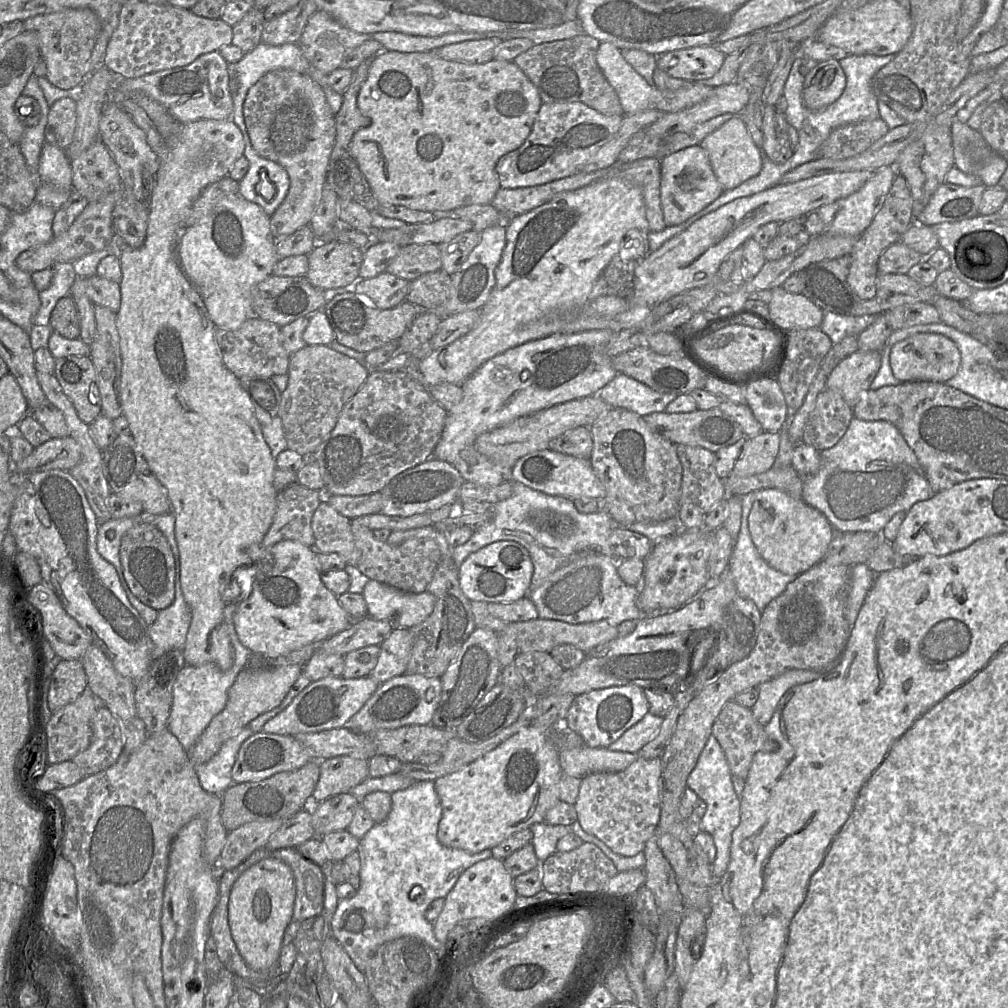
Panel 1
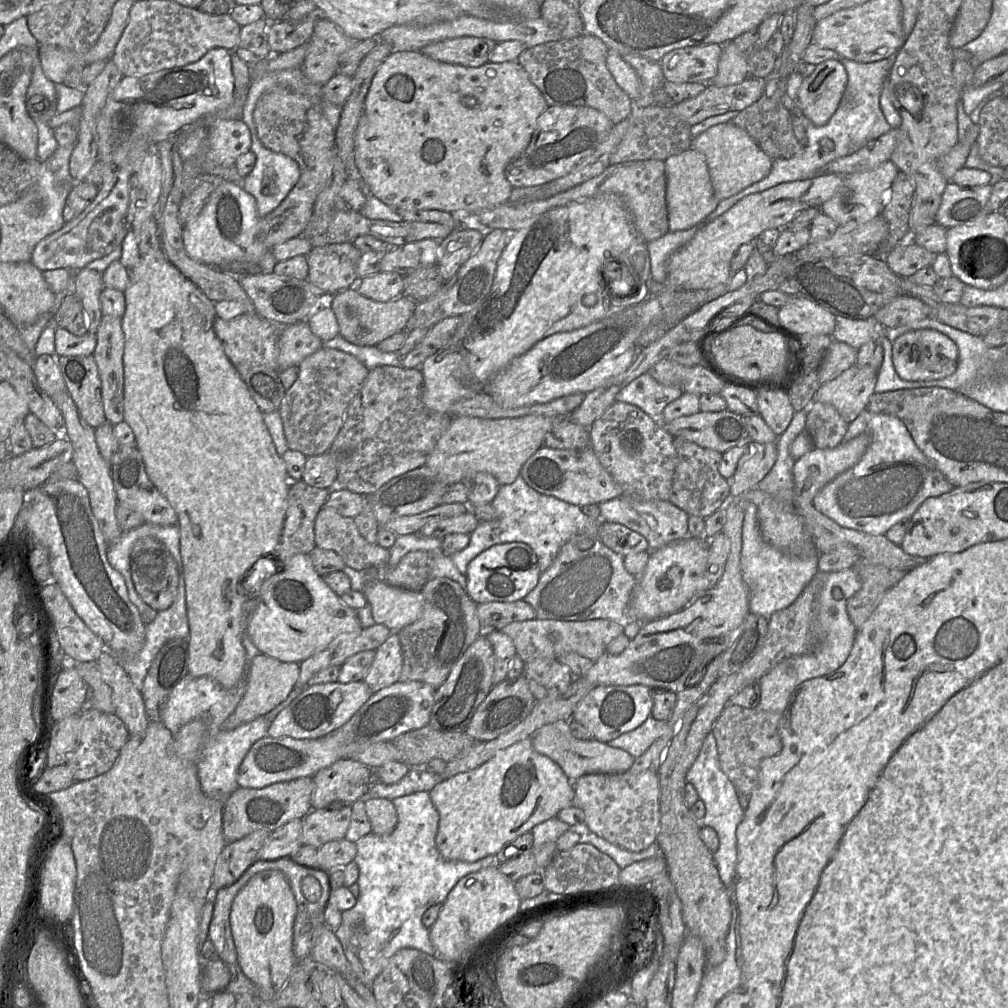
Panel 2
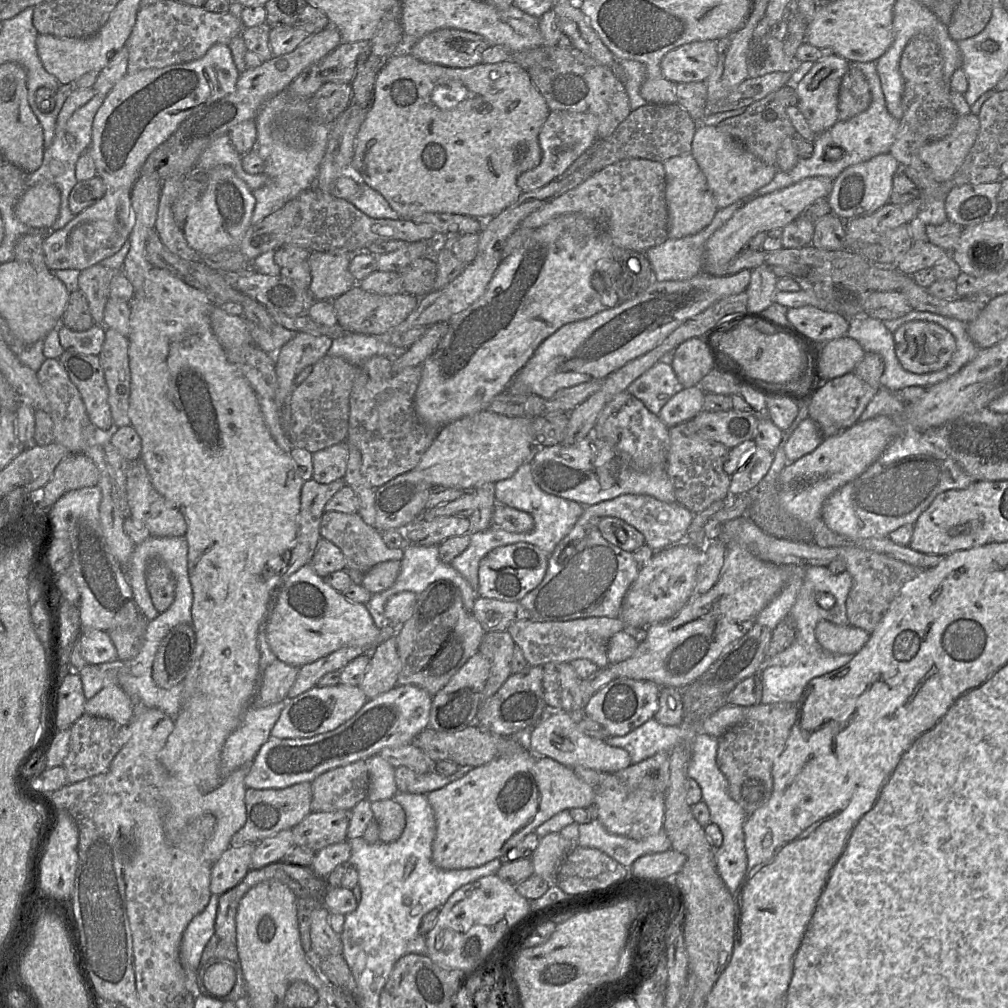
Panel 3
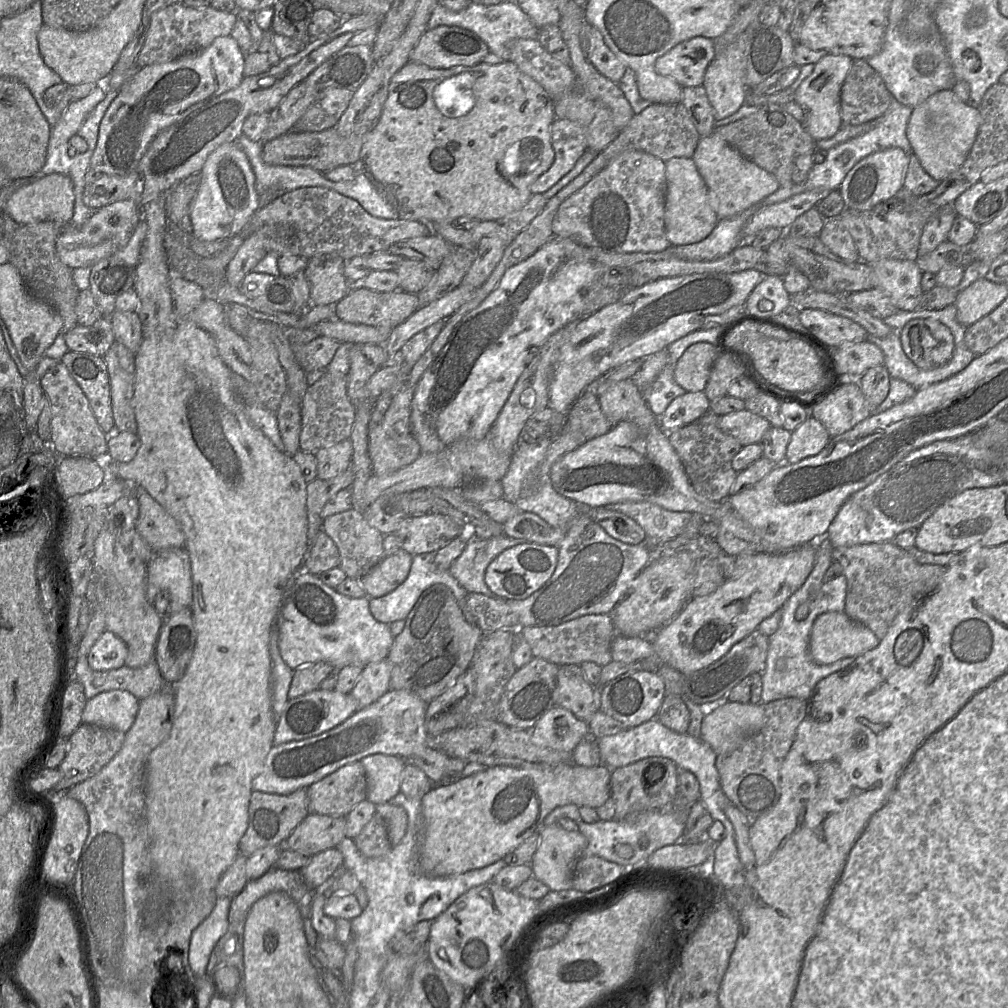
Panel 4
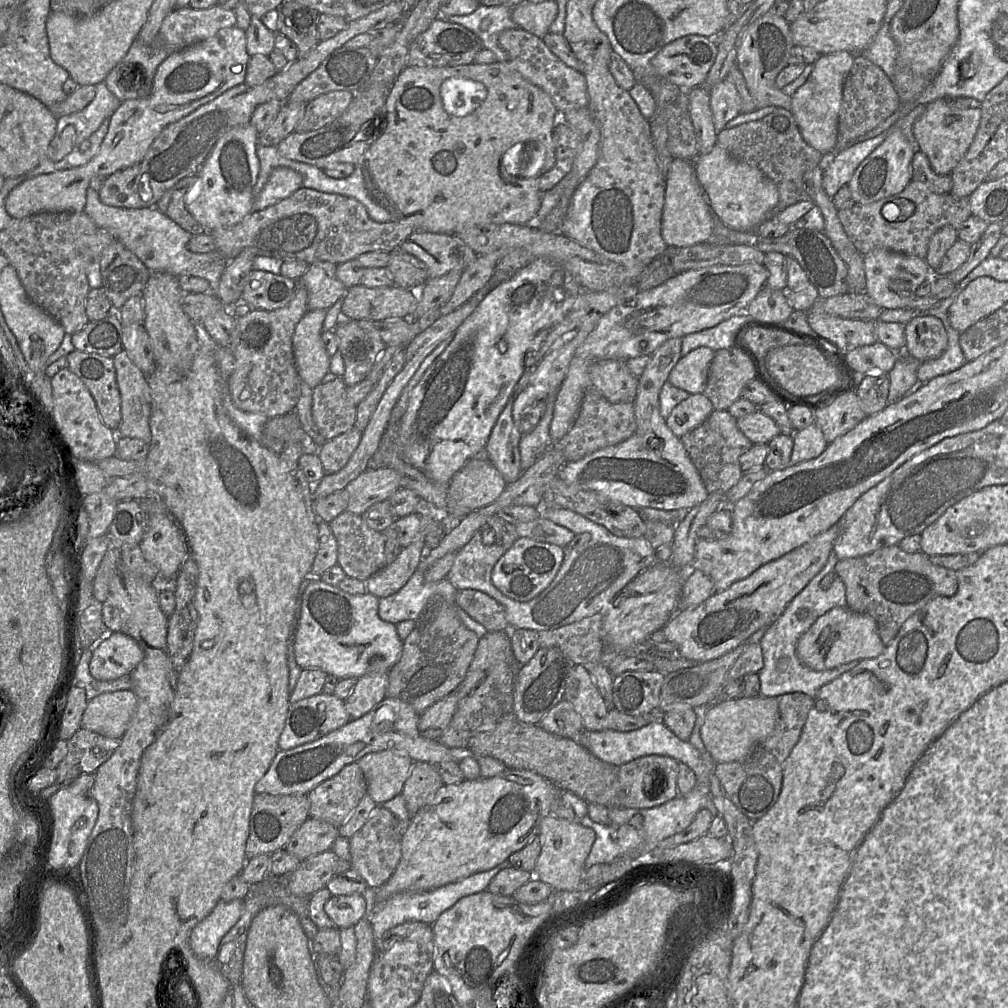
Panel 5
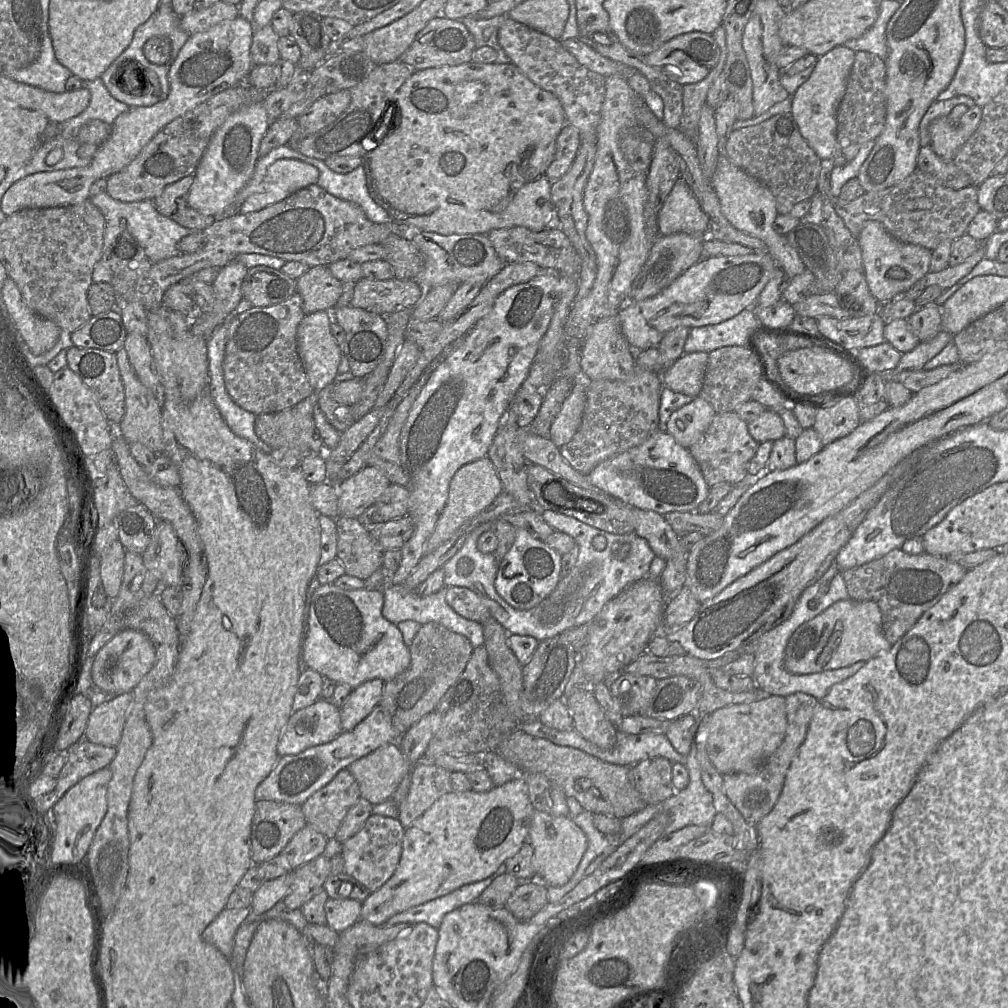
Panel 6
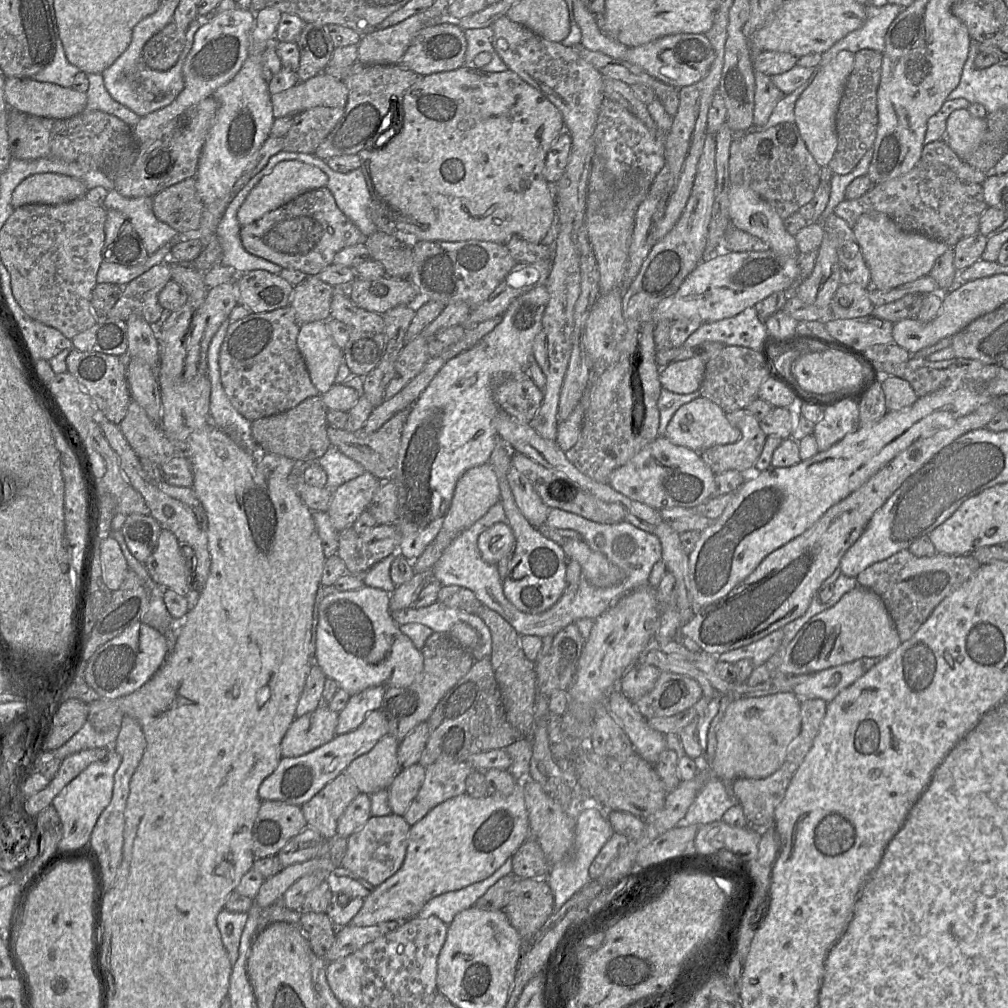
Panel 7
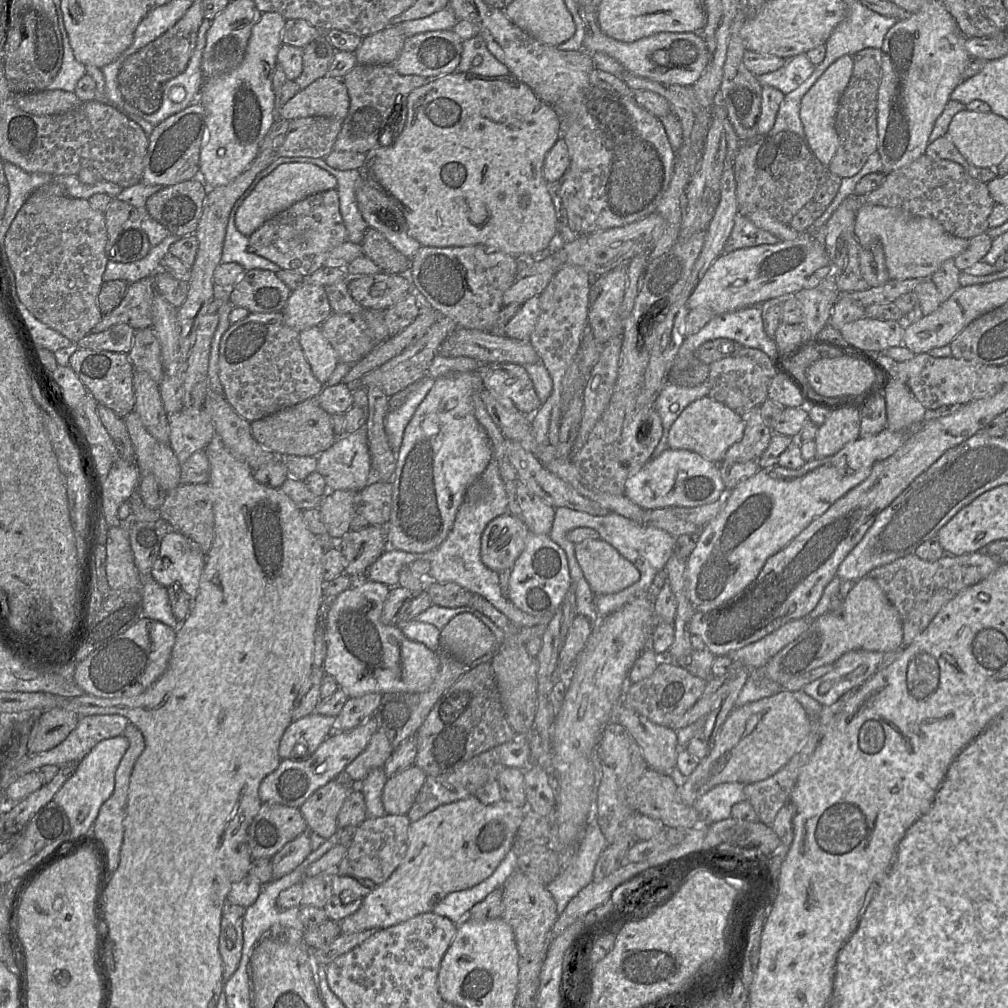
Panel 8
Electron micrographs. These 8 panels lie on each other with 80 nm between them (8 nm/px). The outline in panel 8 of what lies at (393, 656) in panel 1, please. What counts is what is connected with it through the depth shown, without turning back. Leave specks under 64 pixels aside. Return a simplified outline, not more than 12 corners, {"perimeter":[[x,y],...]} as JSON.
{"perimeter":[[379,693],[349,698],[330,736],[350,731],[374,716]]}

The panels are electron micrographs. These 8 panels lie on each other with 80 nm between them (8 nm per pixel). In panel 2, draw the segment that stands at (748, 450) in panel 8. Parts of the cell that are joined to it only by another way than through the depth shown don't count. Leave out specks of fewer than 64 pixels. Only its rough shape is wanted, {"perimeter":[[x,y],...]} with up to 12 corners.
{"perimeter":[[681,436],[669,501],[707,518],[730,499],[722,453]]}

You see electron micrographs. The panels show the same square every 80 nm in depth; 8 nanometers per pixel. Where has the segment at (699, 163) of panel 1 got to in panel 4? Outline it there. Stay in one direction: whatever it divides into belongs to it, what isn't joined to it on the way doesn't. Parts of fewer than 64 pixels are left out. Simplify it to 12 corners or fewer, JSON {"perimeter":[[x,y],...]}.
{"perimeter":[[692,158],[665,161],[671,245],[705,239],[717,224]]}

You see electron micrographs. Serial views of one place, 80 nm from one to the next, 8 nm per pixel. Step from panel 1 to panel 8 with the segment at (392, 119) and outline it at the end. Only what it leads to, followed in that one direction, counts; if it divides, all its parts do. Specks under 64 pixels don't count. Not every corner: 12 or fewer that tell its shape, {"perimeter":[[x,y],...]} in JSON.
{"perimeter":[[511,73],[431,79],[363,182],[422,246],[558,237],[550,105]]}

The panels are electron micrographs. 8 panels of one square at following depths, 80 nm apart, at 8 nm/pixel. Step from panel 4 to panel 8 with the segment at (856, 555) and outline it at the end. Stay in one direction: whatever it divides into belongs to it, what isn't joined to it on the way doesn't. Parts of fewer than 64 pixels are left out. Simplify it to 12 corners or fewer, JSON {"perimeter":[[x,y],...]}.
{"perimeter":[[985,552],[871,570],[899,612],[903,647],[1001,562]]}

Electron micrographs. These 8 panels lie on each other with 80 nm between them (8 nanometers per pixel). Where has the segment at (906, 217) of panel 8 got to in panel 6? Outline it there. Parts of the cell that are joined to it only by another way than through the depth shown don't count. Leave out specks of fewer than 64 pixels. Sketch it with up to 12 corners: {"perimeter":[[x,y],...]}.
{"perimeter":[[867,221],[858,242],[880,304],[930,271],[932,250]]}

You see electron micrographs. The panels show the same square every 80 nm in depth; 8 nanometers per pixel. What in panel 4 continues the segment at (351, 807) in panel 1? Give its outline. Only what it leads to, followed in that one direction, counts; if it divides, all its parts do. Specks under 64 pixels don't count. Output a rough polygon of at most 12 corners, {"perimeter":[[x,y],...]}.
{"perimeter":[[309,814],[283,847],[312,857],[346,837],[346,817]]}

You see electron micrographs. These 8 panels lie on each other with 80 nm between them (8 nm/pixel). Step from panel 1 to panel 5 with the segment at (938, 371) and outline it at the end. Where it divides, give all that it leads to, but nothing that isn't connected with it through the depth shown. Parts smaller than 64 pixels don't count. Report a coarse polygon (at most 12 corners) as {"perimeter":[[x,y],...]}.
{"perimeter":[[935,316],[904,325],[907,355],[940,357],[948,334]]}

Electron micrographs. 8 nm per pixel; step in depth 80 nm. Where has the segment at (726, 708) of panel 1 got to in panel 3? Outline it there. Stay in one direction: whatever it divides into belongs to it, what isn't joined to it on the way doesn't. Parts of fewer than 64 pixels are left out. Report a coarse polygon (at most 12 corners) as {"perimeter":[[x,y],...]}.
{"perimeter":[[795,703],[746,708],[719,737],[716,764],[751,815],[773,792],[772,768]]}

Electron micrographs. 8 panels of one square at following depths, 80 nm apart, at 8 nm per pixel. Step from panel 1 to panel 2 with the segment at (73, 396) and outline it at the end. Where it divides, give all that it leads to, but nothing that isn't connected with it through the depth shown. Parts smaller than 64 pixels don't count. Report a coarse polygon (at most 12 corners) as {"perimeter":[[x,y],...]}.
{"perimeter":[[93,355],[57,356],[66,390],[93,428],[107,422]]}

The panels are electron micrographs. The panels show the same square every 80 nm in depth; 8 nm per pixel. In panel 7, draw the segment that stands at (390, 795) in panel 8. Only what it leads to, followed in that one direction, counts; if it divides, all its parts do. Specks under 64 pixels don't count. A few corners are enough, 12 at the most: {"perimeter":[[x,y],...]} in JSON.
{"perimeter":[[419,763],[400,769],[387,788],[392,814],[403,816],[425,779]]}

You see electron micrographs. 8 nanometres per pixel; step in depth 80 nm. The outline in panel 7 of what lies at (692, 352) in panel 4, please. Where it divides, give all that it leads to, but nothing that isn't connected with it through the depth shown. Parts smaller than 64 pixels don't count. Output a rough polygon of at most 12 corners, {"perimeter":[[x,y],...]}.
{"perimeter":[[693,357],[661,369],[662,388],[699,390],[706,362]]}

